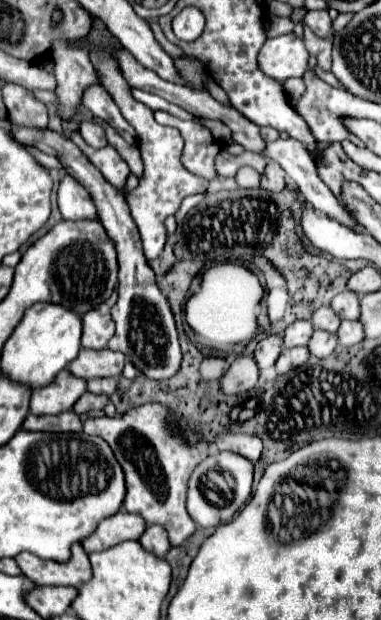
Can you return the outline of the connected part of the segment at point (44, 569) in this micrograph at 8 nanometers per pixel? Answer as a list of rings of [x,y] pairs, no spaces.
[[[80,543],[72,545],[72,559],[68,559],[66,563],[46,561],[32,553],[20,553],[16,557],[16,563],[18,563],[20,571],[36,585],[72,585],[72,587],[76,587],[76,585],[88,581],[92,575],[88,555]]]

